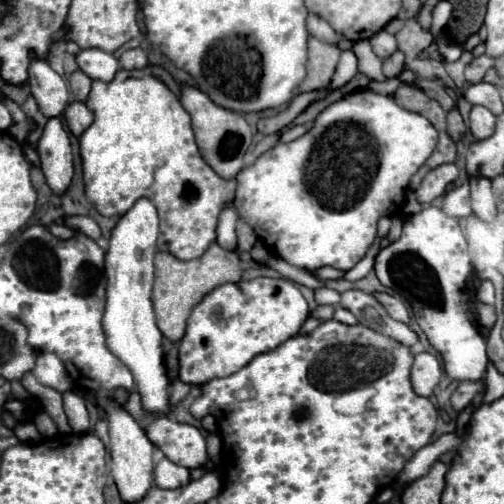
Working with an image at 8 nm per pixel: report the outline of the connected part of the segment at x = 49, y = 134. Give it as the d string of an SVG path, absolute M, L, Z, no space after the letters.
M59 118L47 120L45 132L37 144L37 154L41 158L41 170L47 178L47 186L55 194L65 194L71 186L75 170L69 136Z

